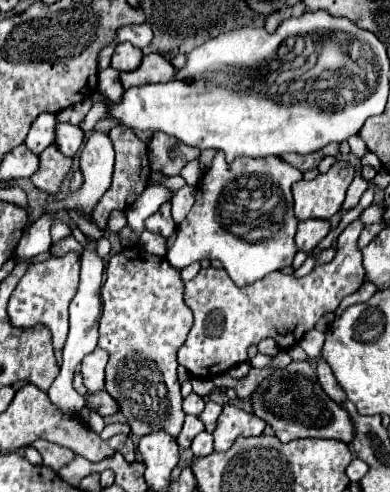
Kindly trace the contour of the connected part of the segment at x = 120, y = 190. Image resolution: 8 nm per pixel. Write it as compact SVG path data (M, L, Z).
M114 126L108 132L114 152L116 152L116 164L114 164L114 178L112 178L112 186L108 188L108 192L102 196L100 204L96 204L94 212L92 212L92 220L100 230L106 230L108 226L108 218L112 210L126 210L134 204L134 200L144 192L146 182L150 180L150 166L148 166L148 148L142 140L136 138L136 134L128 128L122 126Z

